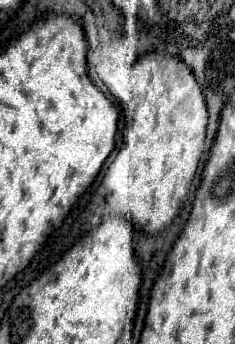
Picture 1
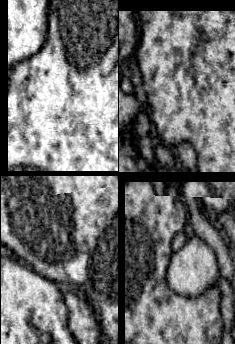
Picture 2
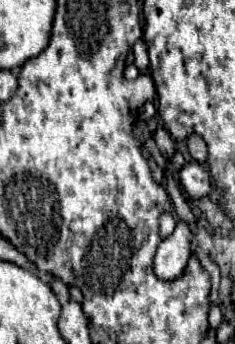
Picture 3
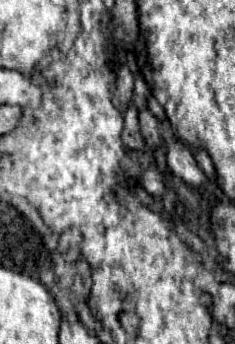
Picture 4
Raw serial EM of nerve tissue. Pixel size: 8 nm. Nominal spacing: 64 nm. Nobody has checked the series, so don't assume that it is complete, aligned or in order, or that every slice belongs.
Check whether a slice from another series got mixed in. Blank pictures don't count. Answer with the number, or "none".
1

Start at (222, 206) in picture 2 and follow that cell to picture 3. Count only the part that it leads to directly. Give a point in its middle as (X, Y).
(194, 178)

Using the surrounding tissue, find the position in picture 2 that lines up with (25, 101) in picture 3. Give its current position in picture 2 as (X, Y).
(24, 100)

